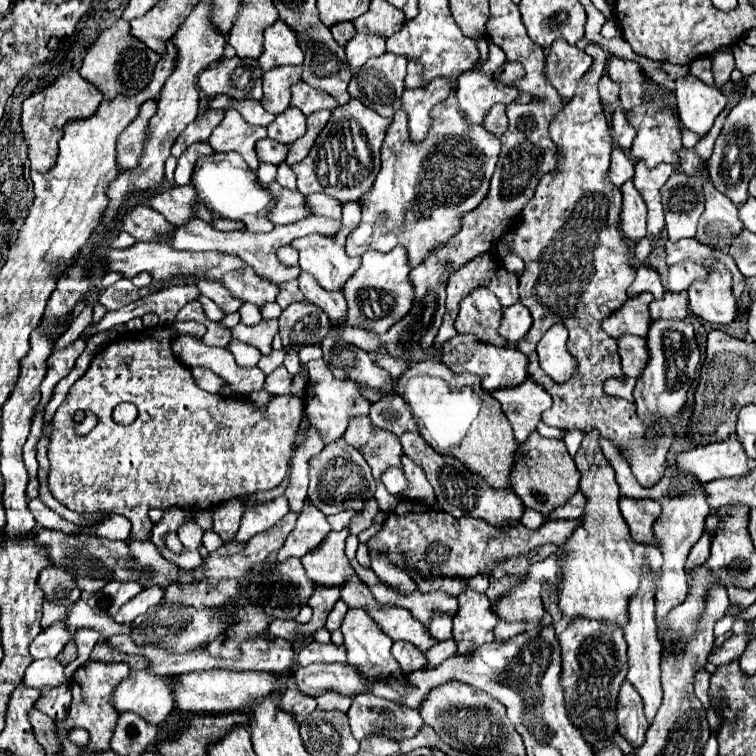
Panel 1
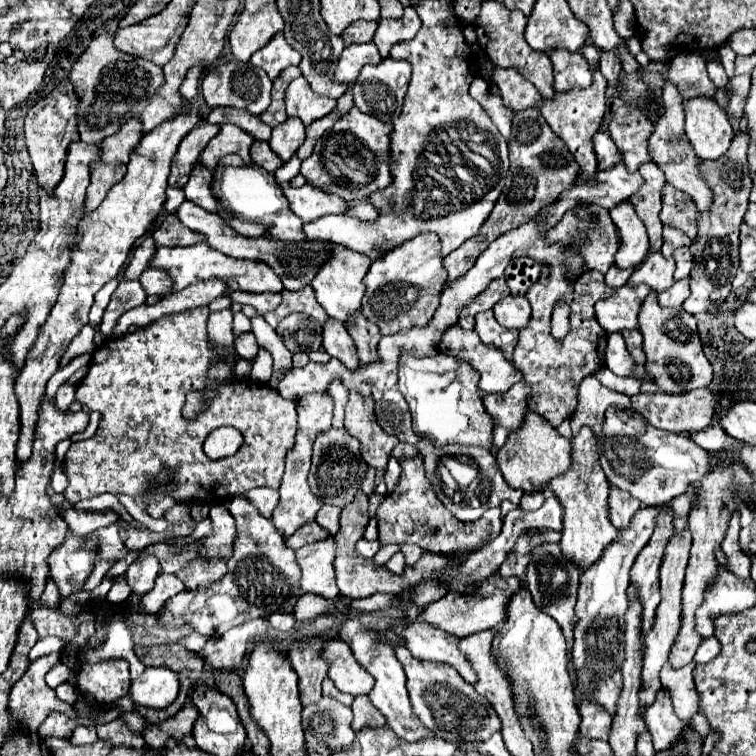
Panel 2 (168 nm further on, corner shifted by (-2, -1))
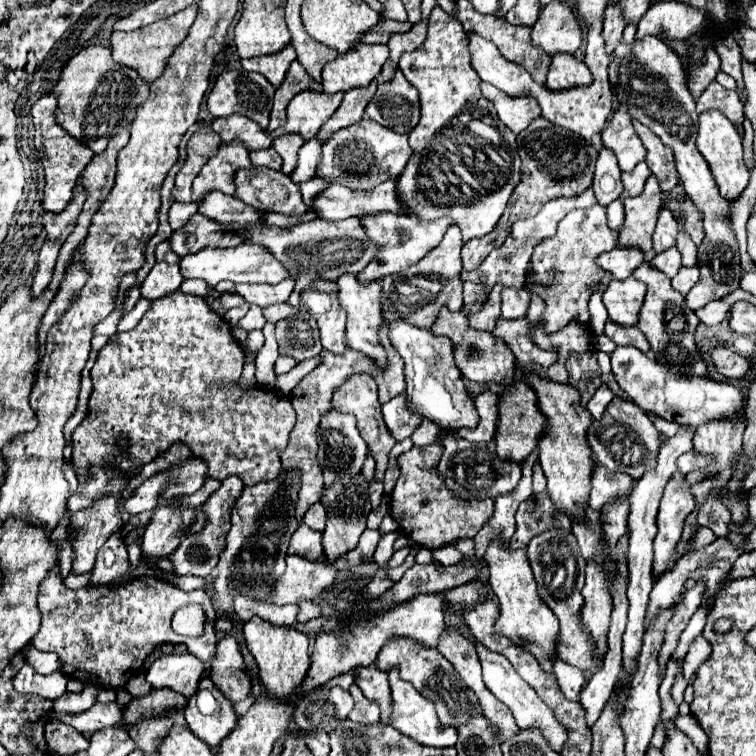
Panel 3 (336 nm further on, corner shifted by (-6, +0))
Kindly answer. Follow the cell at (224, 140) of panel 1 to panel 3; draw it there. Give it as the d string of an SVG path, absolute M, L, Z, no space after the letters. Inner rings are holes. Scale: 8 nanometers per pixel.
M232 140L232 144L222 144L214 158L210 158L192 186L192 202L198 202L210 190L220 190L224 194L234 194L234 172L238 168L250 168L248 148L240 144L240 140Z

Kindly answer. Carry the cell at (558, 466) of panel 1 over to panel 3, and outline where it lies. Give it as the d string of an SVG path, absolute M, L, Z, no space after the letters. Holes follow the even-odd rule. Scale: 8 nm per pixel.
M516 378L516 384L504 388L504 396L500 398L500 422L496 432L496 452L502 460L512 460L516 464L522 464L536 448L540 438L546 434L548 420L538 408L538 396L536 392L524 384L520 378Z

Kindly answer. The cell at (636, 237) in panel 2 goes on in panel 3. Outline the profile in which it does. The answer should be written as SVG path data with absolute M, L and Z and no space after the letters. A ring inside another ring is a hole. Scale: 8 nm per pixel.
M614 248L612 252L600 254L596 262L604 270L612 272L616 280L624 280L638 268L638 264L644 262L644 252L638 248Z

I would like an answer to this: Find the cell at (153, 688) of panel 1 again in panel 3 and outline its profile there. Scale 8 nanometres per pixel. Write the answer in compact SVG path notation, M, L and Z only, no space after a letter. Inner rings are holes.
M170 654L158 658L148 670L146 680L154 690L170 688L186 698L190 698L204 672L204 662L192 654Z

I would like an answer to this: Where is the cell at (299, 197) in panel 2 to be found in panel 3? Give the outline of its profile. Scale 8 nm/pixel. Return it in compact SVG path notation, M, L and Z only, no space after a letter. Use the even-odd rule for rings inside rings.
M396 180L382 182L368 192L350 190L340 184L330 184L312 202L312 212L324 220L364 216L380 210L400 212L400 208L402 206L398 204L398 198L396 198Z

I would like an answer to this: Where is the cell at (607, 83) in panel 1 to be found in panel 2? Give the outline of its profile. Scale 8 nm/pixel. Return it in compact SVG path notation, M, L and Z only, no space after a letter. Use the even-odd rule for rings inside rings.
M604 51L600 55L600 71L608 79L610 87L616 87L616 75L620 75L620 69L622 69L622 63L614 53Z

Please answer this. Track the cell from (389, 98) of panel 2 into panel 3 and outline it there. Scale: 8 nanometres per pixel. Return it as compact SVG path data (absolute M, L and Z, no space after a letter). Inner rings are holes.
M396 70L392 80L378 82L376 96L368 102L366 116L394 132L408 134L420 118L416 88L412 88L404 74Z

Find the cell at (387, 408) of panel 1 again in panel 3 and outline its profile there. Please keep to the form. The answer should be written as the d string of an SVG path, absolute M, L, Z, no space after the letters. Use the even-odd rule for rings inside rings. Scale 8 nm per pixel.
M406 394L394 396L390 402L386 402L382 406L382 414L384 414L384 422L390 430L390 434L396 440L404 440L410 438L412 432L420 426L422 418L414 412L408 410L408 402L406 402Z

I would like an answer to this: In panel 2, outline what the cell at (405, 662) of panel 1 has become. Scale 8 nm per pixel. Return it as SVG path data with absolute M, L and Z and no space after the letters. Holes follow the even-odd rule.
M396 647L396 657L406 673L406 689L410 693L410 701L414 713L422 719L422 723L436 733L436 737L444 741L478 741L488 739L492 733L500 731L500 719L496 711L484 697L476 693L472 685L468 685L460 673L446 663L430 663L416 659L406 647Z

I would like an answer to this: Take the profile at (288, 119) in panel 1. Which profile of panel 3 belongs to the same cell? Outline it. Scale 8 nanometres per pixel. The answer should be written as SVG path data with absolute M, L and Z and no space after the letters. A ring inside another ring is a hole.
M294 132L292 134L282 134L282 136L278 136L276 140L274 140L274 150L282 156L282 160L284 160L284 164L282 164L282 172L284 174L292 174L292 170L294 170L294 166L296 166L296 154L298 154L298 150L300 150L300 146L304 144L304 138L302 136L296 136Z

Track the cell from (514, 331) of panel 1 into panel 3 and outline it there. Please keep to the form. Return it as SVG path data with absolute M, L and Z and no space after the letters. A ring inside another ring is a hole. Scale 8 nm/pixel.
M504 288L502 292L502 318L504 320L516 320L524 318L530 306L530 294L528 290L518 288Z

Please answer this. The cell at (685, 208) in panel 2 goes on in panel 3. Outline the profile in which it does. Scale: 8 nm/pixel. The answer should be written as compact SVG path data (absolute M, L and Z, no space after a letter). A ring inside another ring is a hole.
M684 198L682 202L666 202L664 208L672 210L674 214L680 214L684 230L690 234L694 244L702 242L702 238L704 238L704 232L702 232L702 214L696 210L696 206L692 204L690 198Z

